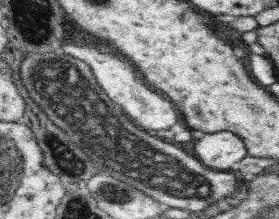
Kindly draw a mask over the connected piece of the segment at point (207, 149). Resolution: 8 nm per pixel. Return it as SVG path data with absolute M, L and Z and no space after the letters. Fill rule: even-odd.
M218 131L197 140L195 155L207 167L225 172L235 169L248 151L240 137L231 131Z

